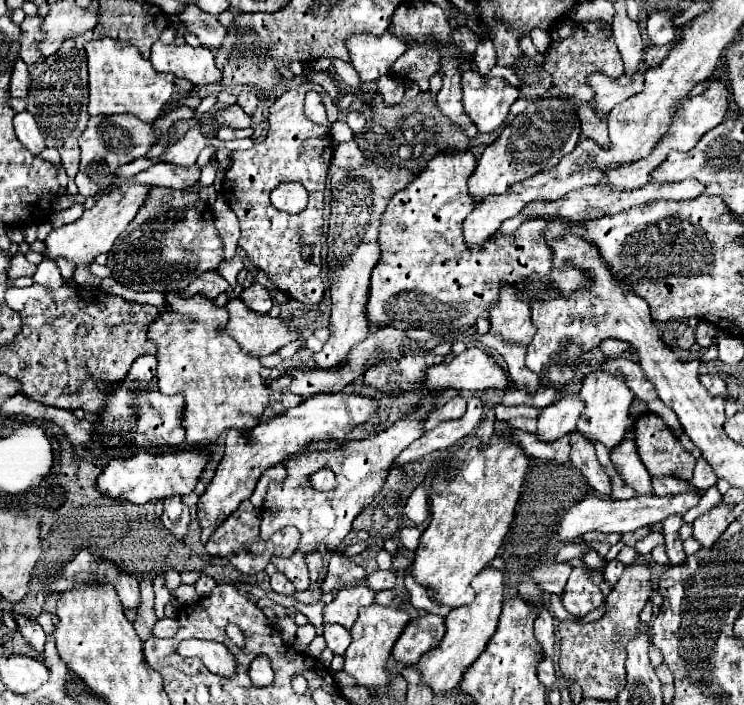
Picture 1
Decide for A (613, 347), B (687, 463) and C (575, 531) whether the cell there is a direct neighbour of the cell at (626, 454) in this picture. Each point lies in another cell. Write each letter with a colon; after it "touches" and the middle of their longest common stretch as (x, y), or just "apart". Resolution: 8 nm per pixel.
A: apart
B: touches (637, 451)
C: touches (643, 495)

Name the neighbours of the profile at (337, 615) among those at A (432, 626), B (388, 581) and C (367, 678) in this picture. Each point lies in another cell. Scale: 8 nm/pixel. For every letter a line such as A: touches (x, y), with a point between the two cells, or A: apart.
A: apart
B: touches (368, 586)
C: touches (358, 614)

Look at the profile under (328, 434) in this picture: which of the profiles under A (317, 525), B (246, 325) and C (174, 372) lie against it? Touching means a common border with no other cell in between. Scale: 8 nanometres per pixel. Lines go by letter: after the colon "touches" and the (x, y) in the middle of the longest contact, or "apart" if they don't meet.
A: touches (294, 454)
B: apart
C: touches (235, 431)

